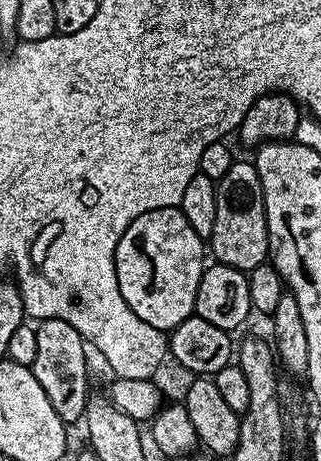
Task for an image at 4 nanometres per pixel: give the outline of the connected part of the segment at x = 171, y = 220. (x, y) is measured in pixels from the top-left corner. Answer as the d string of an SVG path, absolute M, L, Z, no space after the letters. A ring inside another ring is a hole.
M175 206L155 208L151 212L143 212L127 229L117 245L115 252L115 272L119 280L119 292L123 292L123 300L139 316L139 320L147 320L151 328L159 328L172 332L183 320L194 317L195 292L199 292L199 280L207 265L206 243L197 235L195 228L187 224L187 216Z

